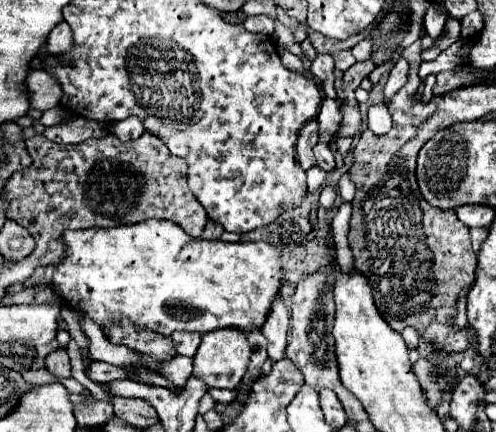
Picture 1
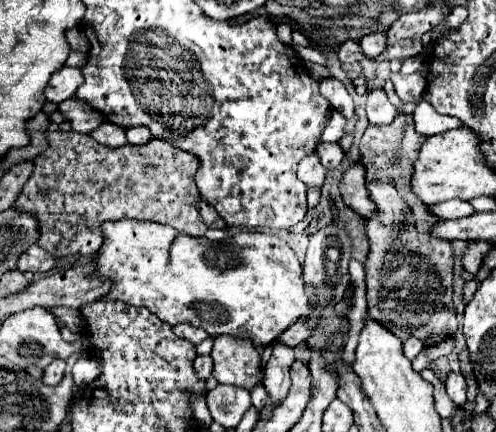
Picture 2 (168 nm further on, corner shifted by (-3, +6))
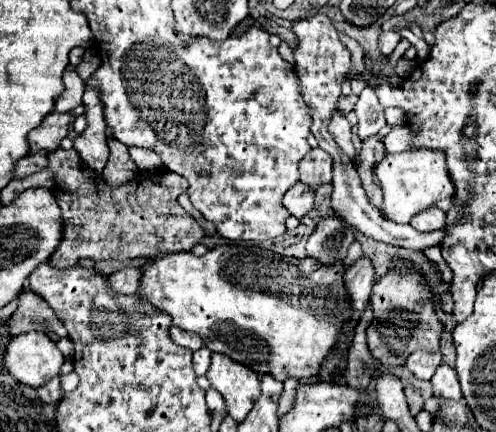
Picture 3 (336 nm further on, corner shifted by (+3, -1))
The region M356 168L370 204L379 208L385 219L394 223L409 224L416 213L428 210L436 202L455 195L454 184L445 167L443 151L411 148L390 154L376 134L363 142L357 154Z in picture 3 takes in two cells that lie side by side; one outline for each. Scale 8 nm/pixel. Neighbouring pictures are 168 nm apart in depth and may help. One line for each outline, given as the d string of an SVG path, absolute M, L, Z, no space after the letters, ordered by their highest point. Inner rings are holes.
M378 134L365 139L360 153L357 154L356 168L358 176L366 192L368 201L376 208L381 208L383 197L381 188L377 184L377 180L375 180L375 164L385 156L386 149Z
M411 148L393 154L386 152L386 156L375 164L374 174L383 197L380 213L394 223L409 224L416 213L428 210L436 202L455 195L454 184L445 167L443 151Z

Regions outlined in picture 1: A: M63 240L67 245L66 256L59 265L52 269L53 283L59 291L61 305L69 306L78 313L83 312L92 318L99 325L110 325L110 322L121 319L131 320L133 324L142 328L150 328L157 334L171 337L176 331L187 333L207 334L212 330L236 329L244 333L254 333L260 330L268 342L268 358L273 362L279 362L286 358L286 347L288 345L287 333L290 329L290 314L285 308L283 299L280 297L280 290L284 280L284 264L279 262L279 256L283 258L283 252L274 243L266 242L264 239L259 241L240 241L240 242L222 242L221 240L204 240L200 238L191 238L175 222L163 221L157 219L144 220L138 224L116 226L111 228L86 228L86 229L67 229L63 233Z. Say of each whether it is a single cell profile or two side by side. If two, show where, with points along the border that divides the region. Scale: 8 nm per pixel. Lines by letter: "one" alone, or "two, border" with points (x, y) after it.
A: two, border (279, 297), (273, 301), (266, 315), (266, 320), (262, 324), (262, 329)

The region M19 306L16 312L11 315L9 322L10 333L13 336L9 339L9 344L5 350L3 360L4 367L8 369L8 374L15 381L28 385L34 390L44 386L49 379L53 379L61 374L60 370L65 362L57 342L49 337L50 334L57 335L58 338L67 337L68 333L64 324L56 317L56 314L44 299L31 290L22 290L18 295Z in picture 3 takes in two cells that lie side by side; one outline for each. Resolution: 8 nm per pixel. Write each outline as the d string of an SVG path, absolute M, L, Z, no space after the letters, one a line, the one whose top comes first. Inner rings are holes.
M22 290L18 295L19 306L11 315L9 322L10 333L15 336L25 332L37 331L47 335L57 335L58 338L67 337L64 324L44 299L31 290Z
M31 331L9 339L3 364L15 381L38 390L61 374L64 360L57 342L43 332Z

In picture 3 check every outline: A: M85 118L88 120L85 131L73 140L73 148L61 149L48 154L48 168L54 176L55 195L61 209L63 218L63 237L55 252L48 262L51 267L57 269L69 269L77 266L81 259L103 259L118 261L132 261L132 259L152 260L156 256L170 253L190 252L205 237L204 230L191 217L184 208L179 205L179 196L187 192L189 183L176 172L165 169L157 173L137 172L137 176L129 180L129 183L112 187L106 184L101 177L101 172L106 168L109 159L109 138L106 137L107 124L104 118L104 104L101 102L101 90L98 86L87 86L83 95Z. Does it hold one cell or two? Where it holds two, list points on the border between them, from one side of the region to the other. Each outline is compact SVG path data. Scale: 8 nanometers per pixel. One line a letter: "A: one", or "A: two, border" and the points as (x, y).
A: two, border (72, 148), (86, 165), (100, 172)

